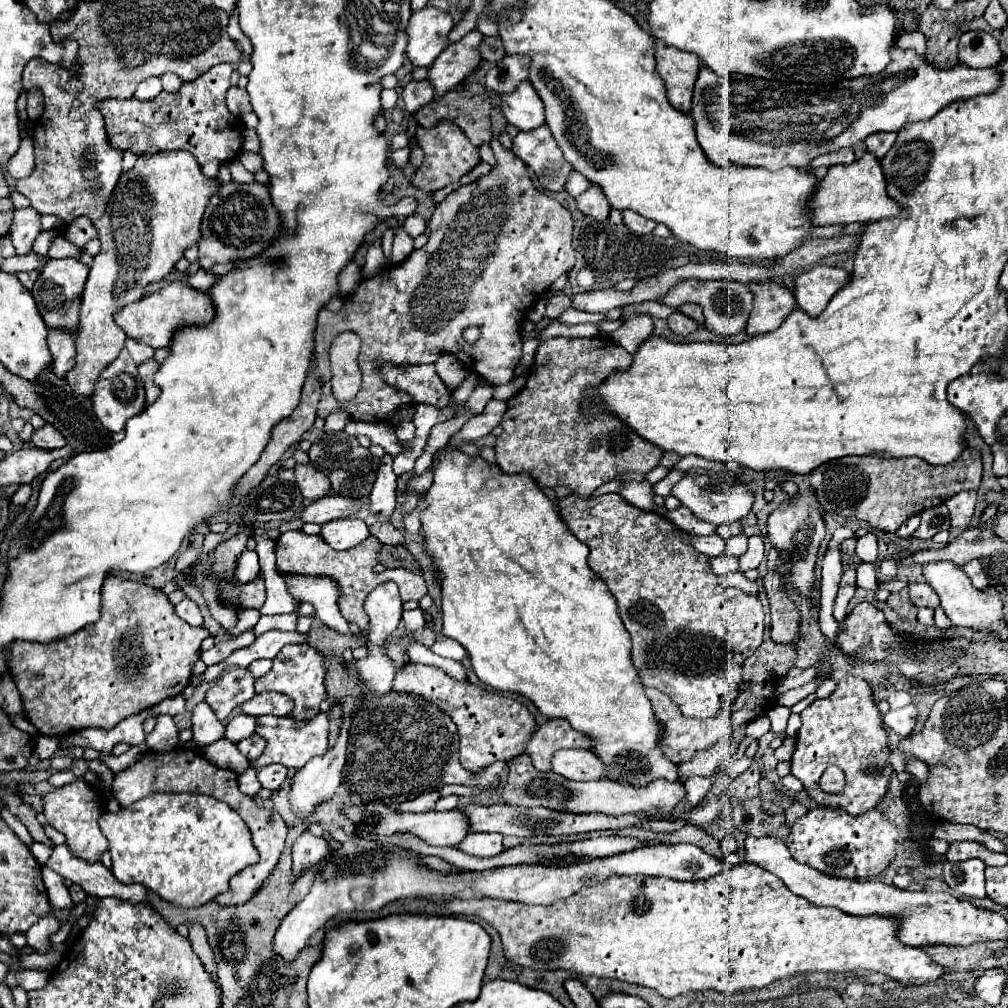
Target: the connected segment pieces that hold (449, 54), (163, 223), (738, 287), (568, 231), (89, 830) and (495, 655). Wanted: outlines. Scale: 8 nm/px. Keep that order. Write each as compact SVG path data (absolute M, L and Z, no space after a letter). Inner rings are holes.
M471 30L467 36L463 36L459 42L453 42L439 54L427 76L427 80L431 80L433 84L435 98L441 98L447 90L451 90L477 68L477 64L481 62L479 42L481 32Z
M183 150L167 152L167 154L161 152L151 158L145 156L137 158L135 168L119 180L107 204L107 212L97 222L93 222L93 226L97 228L97 238L101 240L101 252L95 256L95 262L91 266L89 278L81 294L79 328L77 328L77 362L71 368L71 372L67 372L65 376L67 384L75 394L91 396L95 388L95 378L103 372L105 366L111 364L111 360L119 356L119 352L125 346L127 336L115 324L113 312L121 310L125 304L137 302L145 294L145 288L151 282L159 282L171 272L175 262L183 258L185 248L197 244L201 236L199 224L207 208L207 202L215 194L215 190L219 190L219 182L205 178L195 158Z
M687 280L687 282L681 282L675 288L671 288L661 302L667 306L673 306L673 308L679 308L681 304L687 304L687 302L695 302L703 308L707 330L721 334L721 336L735 336L747 324L747 318L751 314L751 306L753 306L753 294L747 284L733 282L733 280L711 280L711 282Z
M491 140L491 148L497 156L497 166L477 182L453 190L435 208L435 214L429 220L429 242L423 248L413 250L403 262L391 266L387 276L383 270L375 278L363 280L357 292L345 300L341 312L331 314L329 310L321 310L315 332L315 372L321 380L321 402L317 410L319 418L327 418L331 412L343 410L353 420L389 422L395 410L411 406L413 398L399 388L389 386L381 376L379 368L383 364L433 364L441 354L455 354L471 372L489 380L493 386L511 382L521 358L519 328L527 318L527 310L535 304L537 296L543 296L543 290L547 290L575 264L575 250L571 246L573 218L571 212L555 198L533 186L525 164L513 152L505 150L499 140ZM473 324L481 328L481 338L475 344L469 344L461 334L463 328ZM341 332L355 332L363 342L363 388L357 398L349 402L337 402L329 384L329 344Z
M77 778L75 782L51 792L51 794L45 794L43 800L45 800L47 820L51 822L53 828L57 828L61 834L67 836L67 846L71 848L71 852L87 862L101 860L101 854L109 848L109 844L97 824L99 816L103 814L103 804L101 804L101 798L95 792L95 788L91 784L87 784L85 778Z
M441 448L435 454L433 474L435 474L435 480L423 496L427 508L421 512L421 528L423 528L423 536L425 536L425 544L423 544L425 552L433 560L433 568L441 576L441 594L443 594L443 602L441 602L443 630L441 630L441 634L457 640L467 650L473 670L481 682L493 686L499 692L519 692L519 694L527 696L529 700L533 700L533 704L541 710L543 716L565 718L575 730L593 738L595 740L593 752L609 768L607 778L619 780L619 782L629 782L633 786L645 786L655 778L665 778L669 782L679 780L677 766L671 764L659 750L661 748L659 746L661 728L659 728L659 724L655 724L655 718L651 712L651 702L645 696L637 670L631 662L631 638L619 618L615 596L609 592L607 584L603 584L601 578L597 578L595 572L591 572L591 568L587 566L589 548L569 532L569 528L561 520L559 512L553 508L553 502L543 494L543 490L537 486L537 482L531 478L531 474L527 474L527 472L507 474L497 464L489 464L481 456L467 456L465 452L455 450L455 448Z

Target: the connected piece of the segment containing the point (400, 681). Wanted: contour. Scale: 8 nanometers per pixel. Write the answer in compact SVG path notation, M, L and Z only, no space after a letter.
M409 662L407 666L397 670L391 690L429 700L431 704L439 706L439 710L443 710L457 724L459 760L469 772L475 772L497 760L511 760L515 756L521 756L533 732L537 730L535 716L529 712L525 704L507 698L503 694L489 692L481 686L471 684L469 680L455 682L449 674L445 674L435 666Z

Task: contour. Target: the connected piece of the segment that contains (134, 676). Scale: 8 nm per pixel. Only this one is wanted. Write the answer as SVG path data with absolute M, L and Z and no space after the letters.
M109 576L101 592L99 622L87 624L73 636L51 644L15 642L9 650L9 670L23 698L25 718L45 736L67 736L91 726L111 730L127 716L181 694L191 680L193 664L201 654L201 642L209 632L189 626L177 618L173 608L161 590L145 586L143 582Z

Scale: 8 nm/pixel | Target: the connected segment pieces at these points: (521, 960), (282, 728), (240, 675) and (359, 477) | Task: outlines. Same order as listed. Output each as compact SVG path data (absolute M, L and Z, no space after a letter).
M735 864L709 880L677 882L671 878L611 876L609 880L583 888L567 900L551 906L529 906L507 900L451 900L447 914L475 916L489 922L501 934L505 958L519 966L537 970L575 970L601 978L617 978L657 990L663 998L695 990L737 992L763 988L773 980L801 972L849 972L865 968L883 972L901 984L923 984L943 976L943 968L931 960L923 948L913 948L897 940L897 924L881 916L851 916L835 908L821 908L797 894L791 894L775 874L755 864Z
M317 714L309 722L295 722L291 716L259 716L257 718L257 734L267 740L267 750L257 760L251 760L249 764L253 768L263 768L269 764L283 764L287 768L303 768L313 756L325 754L327 746L327 732L329 732L329 720L327 714Z
M231 668L211 686L205 700L213 708L215 716L223 722L229 718L231 710L255 696L253 676L249 668Z
M347 432L319 434L319 438L313 442L313 446L309 450L309 458L311 458L311 466L315 466L315 470L327 474L335 494L351 496L351 498L369 496L371 486L377 476L377 470L379 470L379 464L381 464L379 458L375 458L367 448L363 448L357 442L355 436L349 436Z

